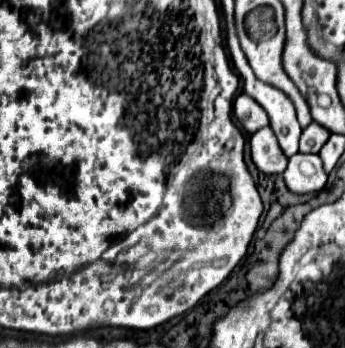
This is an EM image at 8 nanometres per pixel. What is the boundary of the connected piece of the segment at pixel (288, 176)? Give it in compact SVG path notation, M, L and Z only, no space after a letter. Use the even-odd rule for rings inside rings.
M296 153L288 159L288 167L286 171L282 173L284 177L284 183L288 187L288 191L296 193L296 195L304 195L304 193L316 193L320 191L324 185L326 185L326 179L328 175L324 173L322 169L322 161L318 155L312 155L312 165L314 165L314 175L308 177L308 175L302 175L300 171L300 163L304 161L304 153Z

